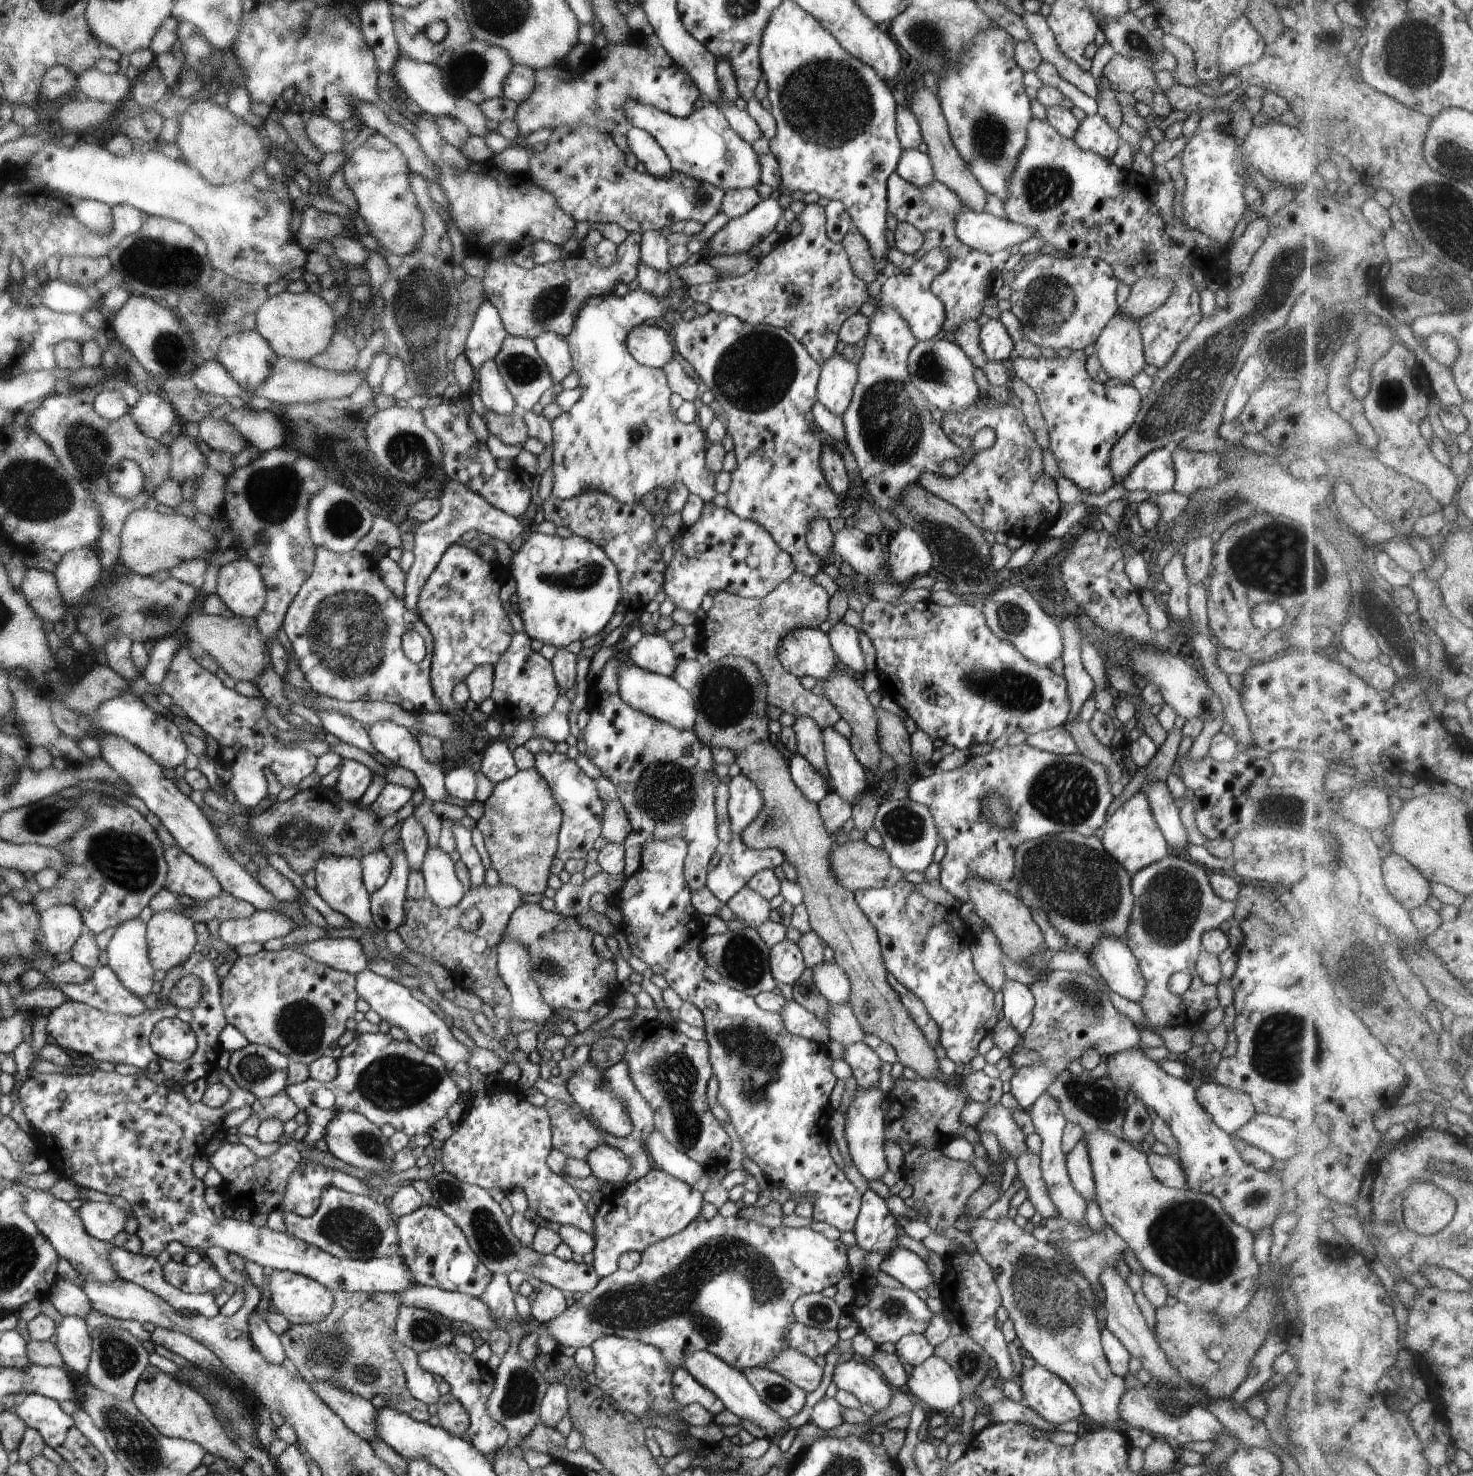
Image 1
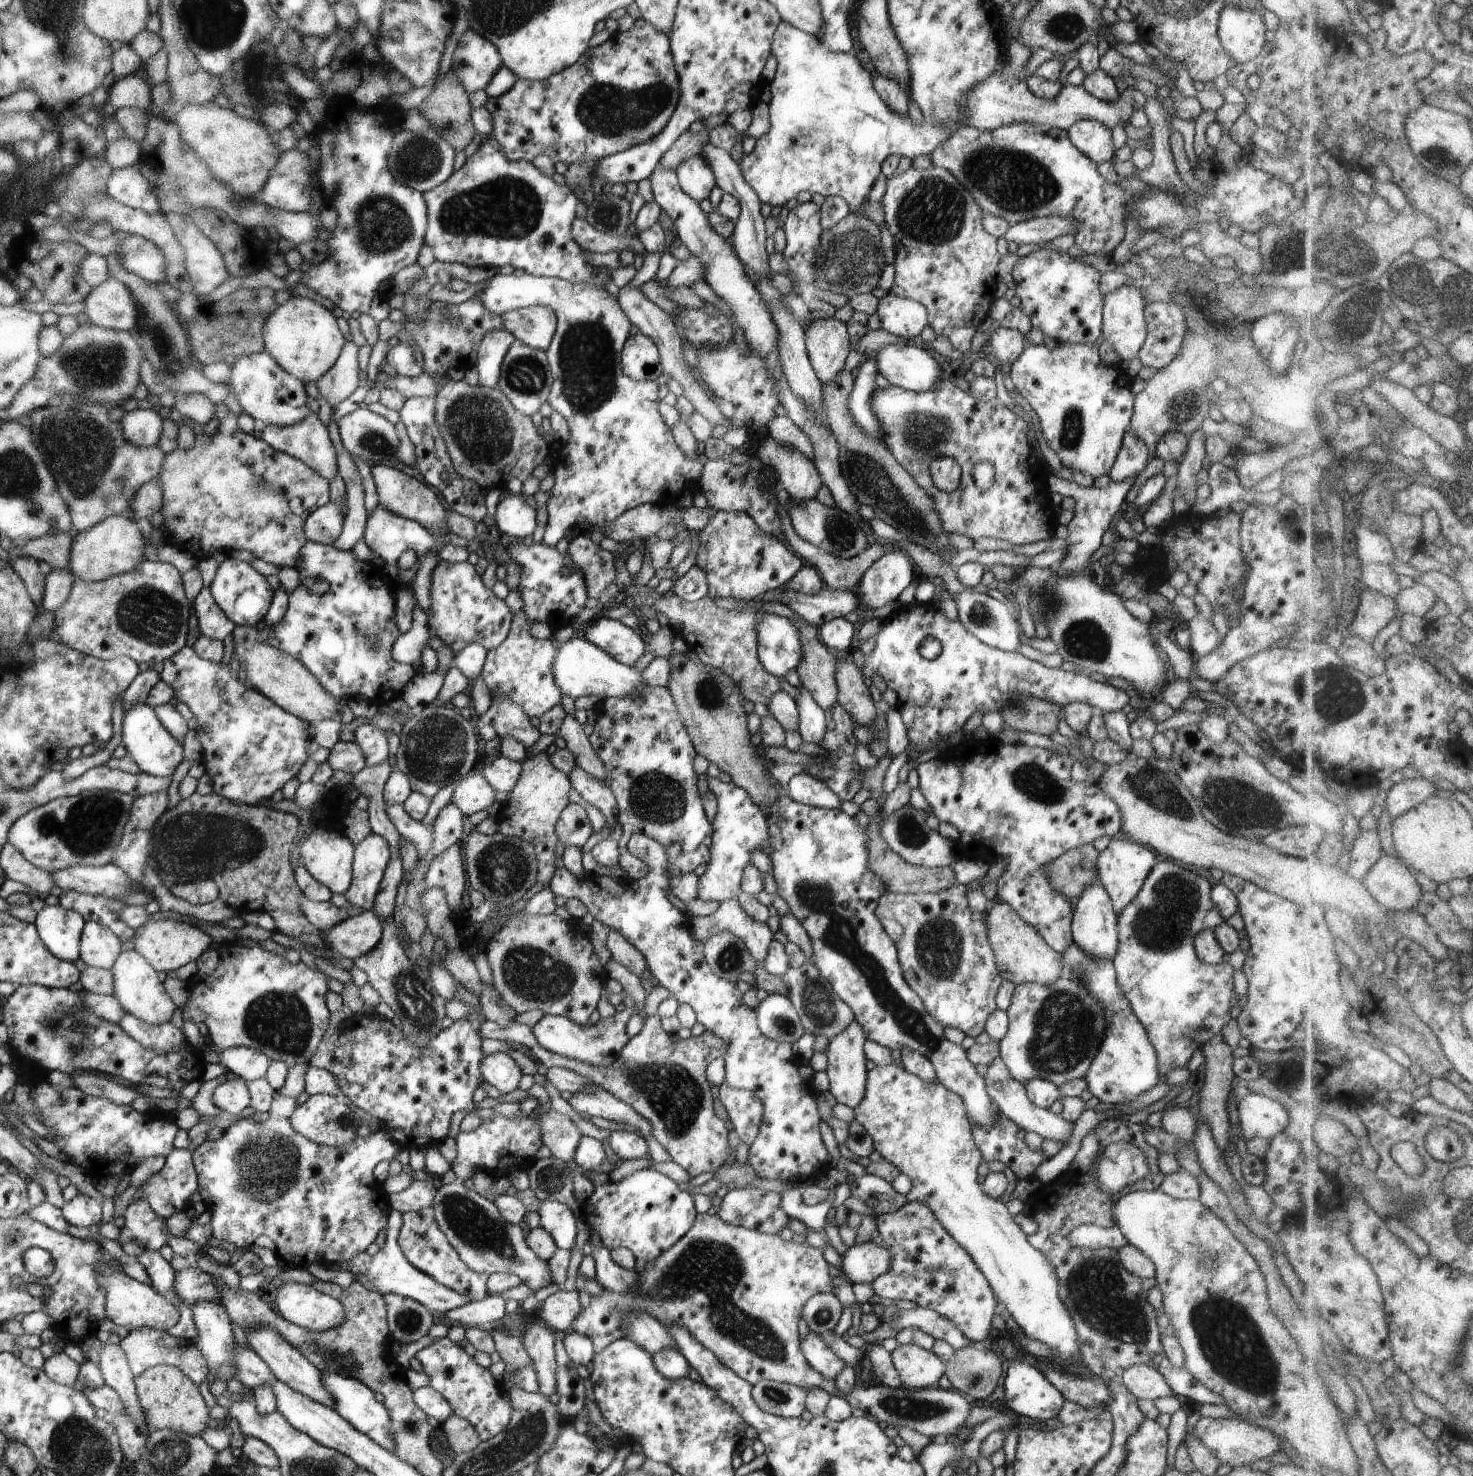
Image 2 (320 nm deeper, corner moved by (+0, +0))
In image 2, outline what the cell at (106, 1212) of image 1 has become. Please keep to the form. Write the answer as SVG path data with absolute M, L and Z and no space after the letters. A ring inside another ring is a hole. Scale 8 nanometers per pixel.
M78 1193L72 1200L66 1201L61 1208L68 1224L74 1226L92 1226L102 1217L102 1205L92 1197Z

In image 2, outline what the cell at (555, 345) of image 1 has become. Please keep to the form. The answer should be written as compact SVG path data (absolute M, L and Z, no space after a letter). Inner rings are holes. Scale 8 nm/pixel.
M544 305L520 307L501 317L504 329L535 349L546 350L557 327L555 312Z

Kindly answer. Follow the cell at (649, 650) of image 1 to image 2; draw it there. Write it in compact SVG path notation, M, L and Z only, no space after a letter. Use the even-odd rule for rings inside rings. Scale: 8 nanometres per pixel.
M599 615L583 628L584 638L614 657L623 665L632 667L645 653L646 634L642 630L635 631L606 616Z

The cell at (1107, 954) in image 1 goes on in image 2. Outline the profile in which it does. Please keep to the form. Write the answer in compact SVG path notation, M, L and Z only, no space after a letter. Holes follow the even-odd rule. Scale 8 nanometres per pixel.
M1094 877L1078 897L1077 906L1073 910L1071 933L1074 943L1083 951L1086 951L1086 954L1092 955L1097 959L1112 960L1119 945L1117 918L1118 915L1114 912L1110 895L1103 888L1099 878Z

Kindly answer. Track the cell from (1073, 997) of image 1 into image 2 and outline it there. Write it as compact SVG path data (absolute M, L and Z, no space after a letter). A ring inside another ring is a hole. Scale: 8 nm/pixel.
M1064 963L1058 980L1049 987L1036 983L1015 985L1011 1003L1005 1010L1009 1027L998 1044L999 1057L1022 1084L1041 1078L1059 1087L1074 1079L1084 1079L1099 1051L1107 1027L1105 1008L1084 988L1079 974Z

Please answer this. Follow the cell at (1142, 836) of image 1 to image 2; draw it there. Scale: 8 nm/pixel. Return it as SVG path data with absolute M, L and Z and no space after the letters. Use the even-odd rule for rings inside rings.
M1112 840L1108 847L1099 853L1097 858L1097 877L1106 892L1110 895L1114 912L1119 915L1127 904L1140 892L1144 879L1160 857L1147 846L1128 840Z

